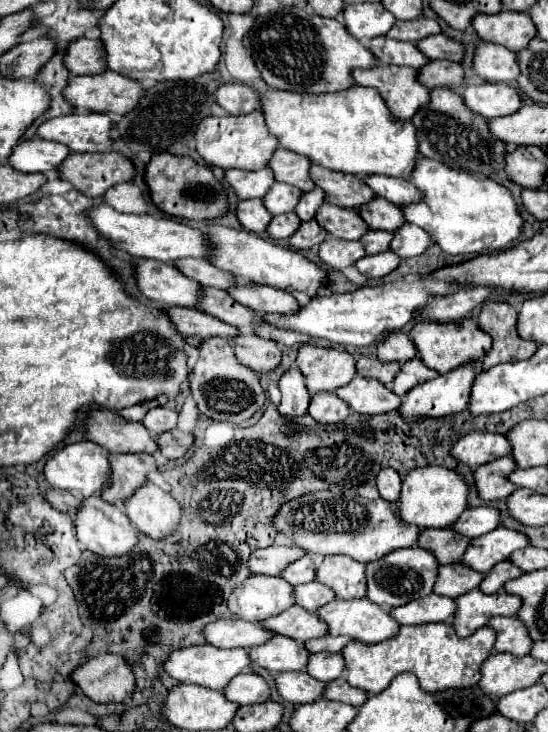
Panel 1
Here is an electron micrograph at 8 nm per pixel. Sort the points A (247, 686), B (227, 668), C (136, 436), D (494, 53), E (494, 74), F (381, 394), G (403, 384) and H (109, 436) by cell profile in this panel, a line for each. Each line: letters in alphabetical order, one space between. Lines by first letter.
A
B
C H
D E
F
G

